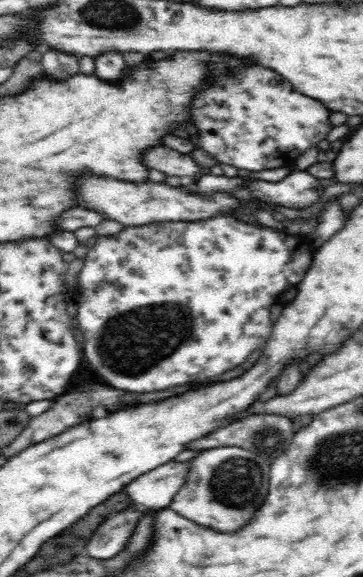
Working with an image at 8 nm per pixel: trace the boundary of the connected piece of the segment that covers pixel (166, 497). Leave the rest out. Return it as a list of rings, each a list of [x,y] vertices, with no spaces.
[[[168,462],[166,466],[158,466],[142,478],[136,478],[130,486],[125,486],[129,498],[138,507],[163,509],[170,506],[180,486],[188,478],[186,462]]]

